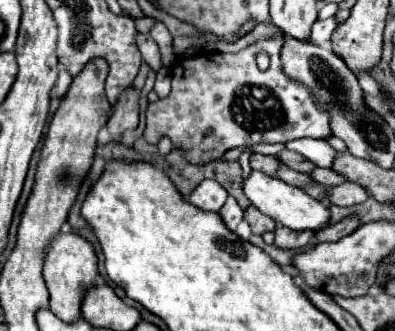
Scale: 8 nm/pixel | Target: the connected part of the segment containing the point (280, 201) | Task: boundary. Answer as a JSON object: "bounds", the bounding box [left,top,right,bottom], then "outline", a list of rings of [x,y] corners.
{"bounds":[242,171,330,231],"outline":[[[250,171],[250,175],[246,179],[242,179],[242,191],[252,201],[252,205],[258,207],[264,215],[268,215],[276,223],[280,223],[284,227],[290,227],[290,229],[296,229],[296,231],[320,229],[330,219],[328,207],[324,203],[312,199],[304,189],[300,189],[296,185],[288,185],[286,181],[270,177],[262,171]]]}

